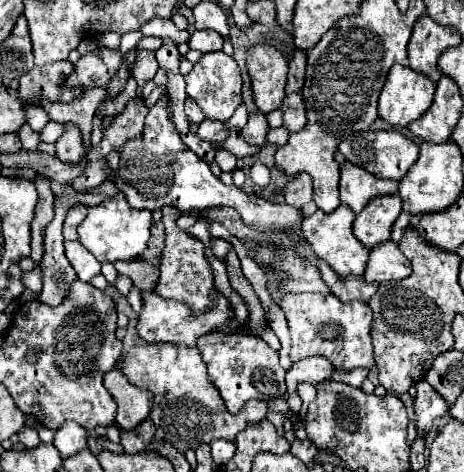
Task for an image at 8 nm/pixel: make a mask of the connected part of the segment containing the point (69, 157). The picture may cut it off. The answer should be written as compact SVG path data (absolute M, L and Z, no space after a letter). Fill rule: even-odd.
M65 123L63 135L55 141L55 149L57 149L57 157L63 163L81 163L85 157L85 145L81 139L81 131L75 123Z

